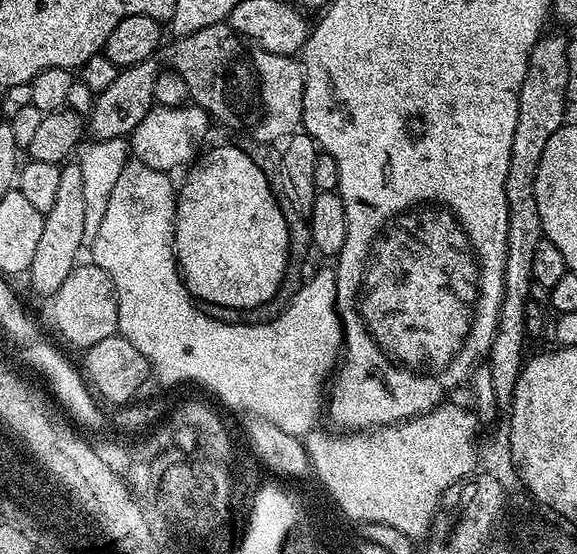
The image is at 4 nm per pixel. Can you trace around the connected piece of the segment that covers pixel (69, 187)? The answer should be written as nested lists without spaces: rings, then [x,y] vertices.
[[[68,162],[61,167],[58,178],[58,194],[54,198],[54,206],[44,213],[42,239],[38,242],[38,254],[34,254],[34,262],[30,269],[32,288],[36,292],[53,294],[66,281],[80,256],[80,244],[85,243],[84,227],[86,226],[86,205],[82,195],[82,170],[80,164]]]

